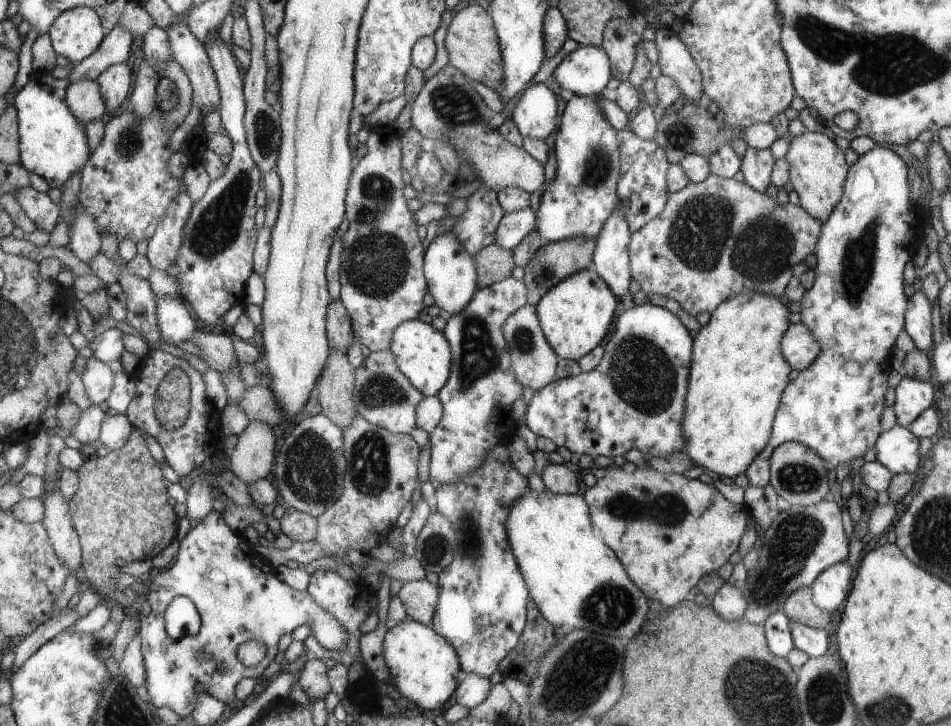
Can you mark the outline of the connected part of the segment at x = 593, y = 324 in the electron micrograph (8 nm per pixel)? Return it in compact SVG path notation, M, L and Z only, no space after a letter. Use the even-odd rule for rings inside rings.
M590 267L559 281L537 301L535 312L545 340L558 358L576 361L601 343L611 326L615 308L617 300L613 298L613 291Z

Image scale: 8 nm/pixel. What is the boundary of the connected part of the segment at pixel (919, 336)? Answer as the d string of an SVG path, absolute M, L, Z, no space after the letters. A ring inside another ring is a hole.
M921 289L907 297L904 329L913 341L915 349L929 353L934 345L930 304L929 298L921 292Z

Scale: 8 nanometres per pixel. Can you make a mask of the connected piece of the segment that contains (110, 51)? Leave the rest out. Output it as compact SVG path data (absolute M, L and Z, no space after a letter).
M121 20L106 39L89 58L76 63L68 79L71 83L77 80L97 80L105 70L119 63L131 61L131 44L135 32L121 26Z

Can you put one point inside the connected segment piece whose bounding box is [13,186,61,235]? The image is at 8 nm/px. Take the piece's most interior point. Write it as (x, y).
(38, 206)

